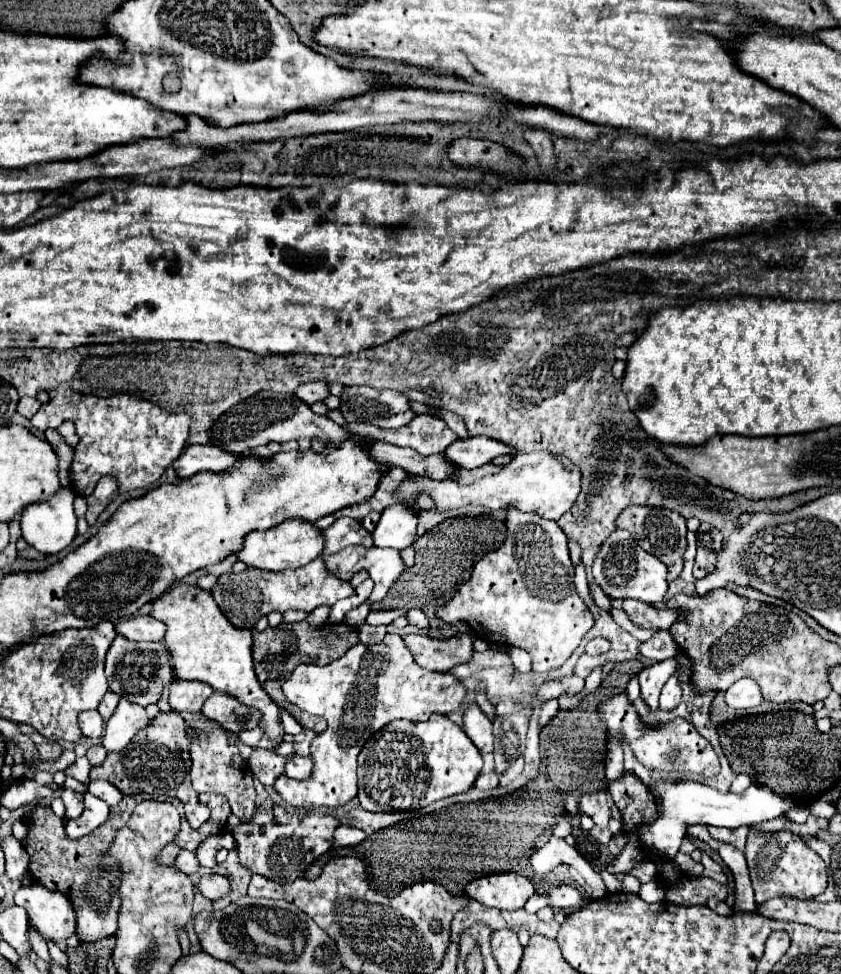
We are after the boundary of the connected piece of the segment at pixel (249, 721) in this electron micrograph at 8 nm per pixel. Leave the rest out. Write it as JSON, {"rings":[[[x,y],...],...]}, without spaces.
{"rings":[[[215,691],[203,705],[203,715],[207,719],[219,721],[227,731],[241,733],[247,729],[257,727],[261,713],[257,709],[249,709],[247,705],[241,705],[233,695]]]}

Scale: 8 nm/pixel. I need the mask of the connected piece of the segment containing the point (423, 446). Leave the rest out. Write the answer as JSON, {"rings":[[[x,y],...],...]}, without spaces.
{"rings":[[[417,415],[411,425],[405,425],[401,429],[379,429],[363,423],[343,423],[345,431],[353,431],[357,435],[369,435],[379,441],[387,441],[391,445],[399,447],[411,447],[421,455],[433,455],[445,451],[453,441],[459,437],[437,417],[431,415]]]}

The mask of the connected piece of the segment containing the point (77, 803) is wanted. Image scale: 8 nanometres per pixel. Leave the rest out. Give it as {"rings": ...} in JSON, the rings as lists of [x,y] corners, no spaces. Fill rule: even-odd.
{"rings":[[[63,789],[61,799],[65,803],[65,819],[77,819],[83,813],[83,795],[71,789]]]}

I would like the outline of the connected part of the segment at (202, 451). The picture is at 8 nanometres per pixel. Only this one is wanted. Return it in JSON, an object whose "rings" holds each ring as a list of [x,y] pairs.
{"rings":[[[187,445],[181,455],[173,461],[173,469],[181,479],[187,479],[201,469],[209,471],[225,471],[235,465],[239,455],[233,453],[223,453],[221,449],[215,449],[211,445]]]}

